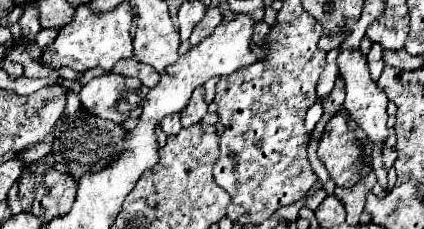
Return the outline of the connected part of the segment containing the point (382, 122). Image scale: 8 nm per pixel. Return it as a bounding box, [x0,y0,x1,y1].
[337,50,389,190]

